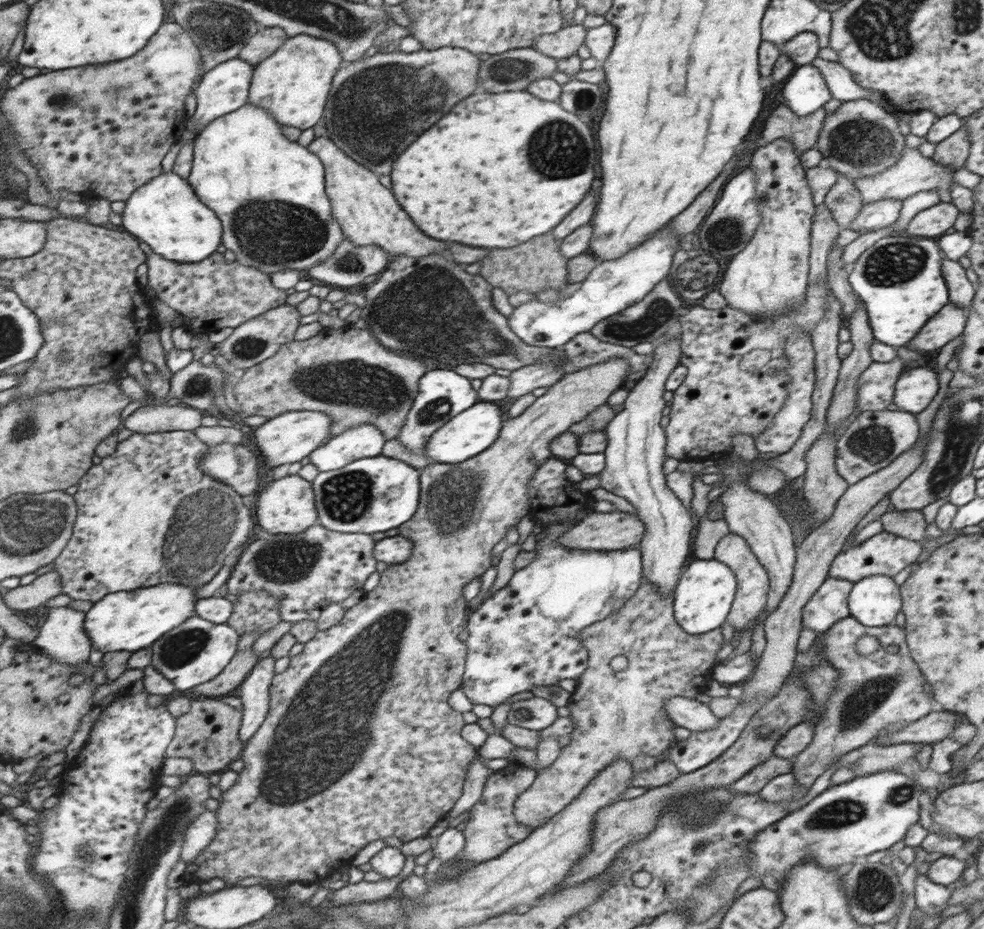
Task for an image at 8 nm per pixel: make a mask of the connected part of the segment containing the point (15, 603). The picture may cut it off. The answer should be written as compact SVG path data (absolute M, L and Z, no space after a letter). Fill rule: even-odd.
M55 570L49 571L37 578L27 586L19 586L11 589L3 600L9 609L29 610L39 608L53 600L55 596L63 594L63 580L61 573Z

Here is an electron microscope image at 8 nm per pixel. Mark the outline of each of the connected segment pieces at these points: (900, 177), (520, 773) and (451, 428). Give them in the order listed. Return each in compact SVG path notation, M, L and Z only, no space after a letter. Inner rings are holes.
M905 147L897 162L886 168L881 173L873 176L861 177L850 180L853 188L859 191L862 198L862 206L879 199L897 199L902 201L907 196L916 192L934 190L937 191L940 202L950 202L950 190L952 188L953 172L949 167L940 165L919 154L918 150Z
M527 767L506 768L503 774L490 774L483 785L483 792L479 801L468 811L469 818L462 830L465 844L455 860L460 862L475 862L475 864L499 856L505 849L524 839L533 828L519 824L512 815L513 804L535 778L536 771Z
M485 401L472 404L467 410L452 416L447 423L433 432L428 438L427 446L424 447L425 456L430 456L437 463L463 463L464 460L475 458L476 455L483 454L488 447L491 447L499 438L499 428L501 428L501 414L497 406Z

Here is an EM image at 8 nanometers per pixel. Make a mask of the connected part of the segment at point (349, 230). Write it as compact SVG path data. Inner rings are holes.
M328 136L316 138L308 148L324 161L328 197L332 200L336 219L340 221L344 235L355 246L373 245L379 247L390 258L403 255L409 258L423 258L429 254L439 254L447 250L445 242L433 240L421 234L407 214L399 208L395 198L387 188L383 188L373 172L364 165L357 164Z

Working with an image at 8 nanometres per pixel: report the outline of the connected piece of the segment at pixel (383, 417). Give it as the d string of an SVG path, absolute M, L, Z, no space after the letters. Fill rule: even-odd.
M349 326L349 330L323 328L314 337L284 344L271 359L246 369L235 383L234 395L240 416L266 416L272 419L284 412L321 411L334 418L333 436L360 424L372 424L380 429L386 441L393 439L403 426L405 415L411 403L415 402L418 380L423 372L425 368L421 362L397 356L393 350L385 352L385 348L375 342L375 336L369 329L356 329L353 326Z

